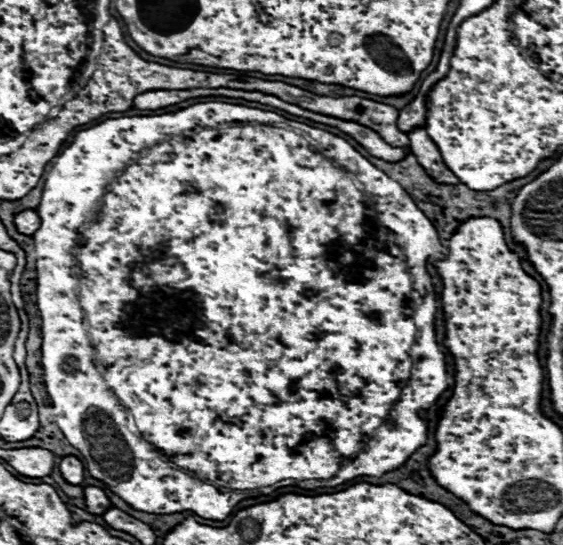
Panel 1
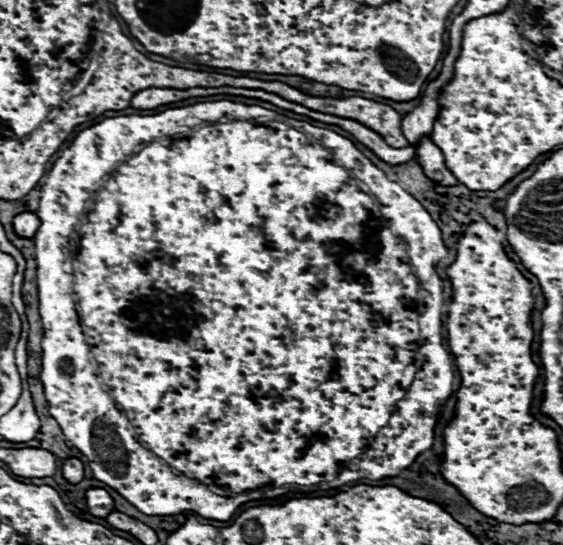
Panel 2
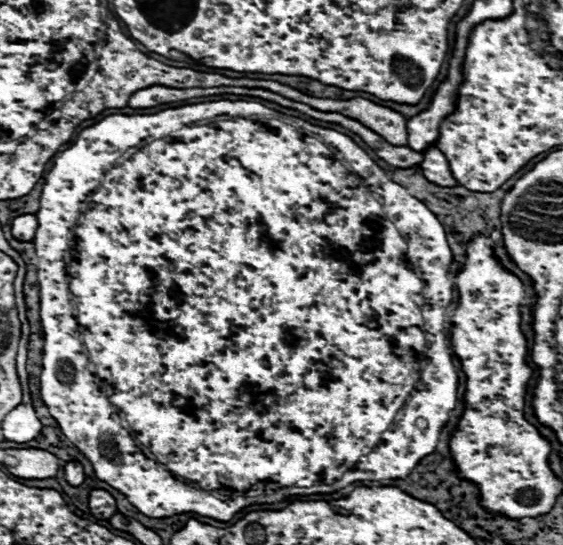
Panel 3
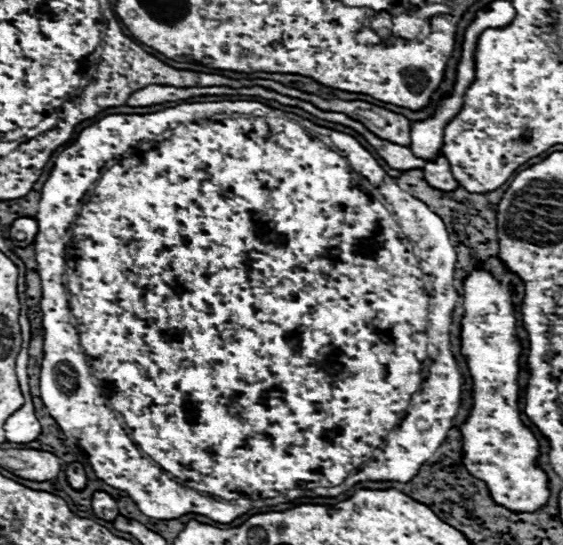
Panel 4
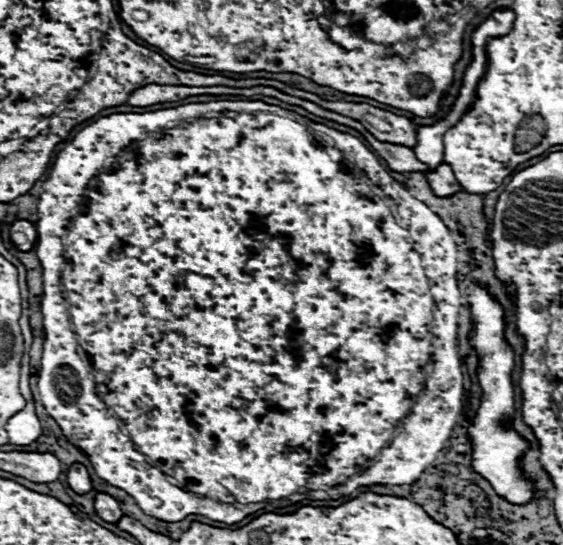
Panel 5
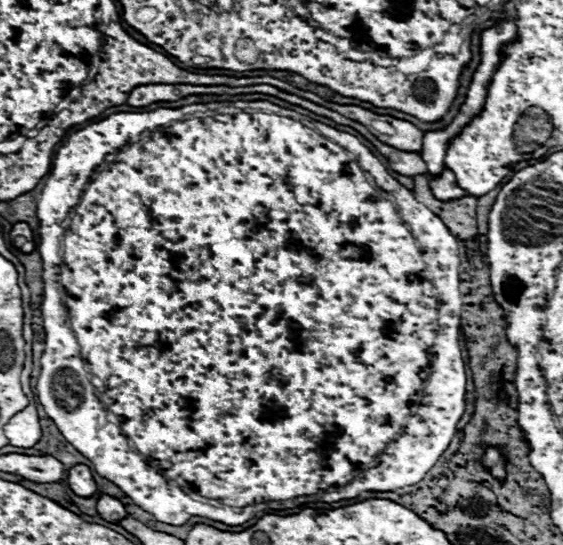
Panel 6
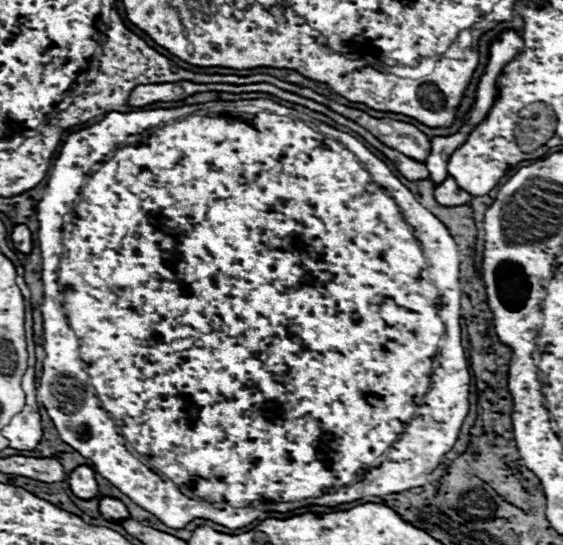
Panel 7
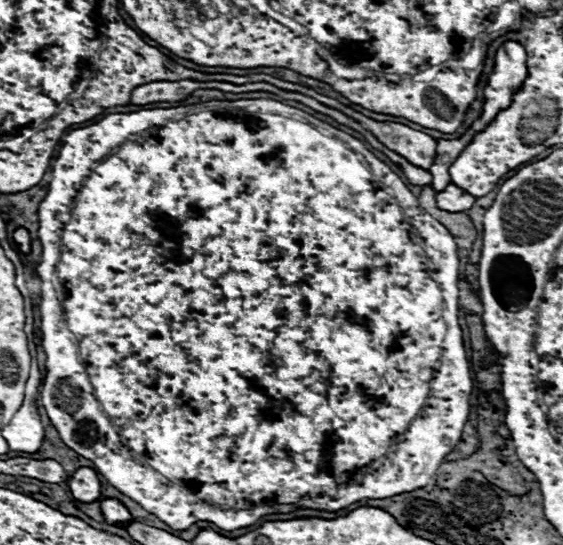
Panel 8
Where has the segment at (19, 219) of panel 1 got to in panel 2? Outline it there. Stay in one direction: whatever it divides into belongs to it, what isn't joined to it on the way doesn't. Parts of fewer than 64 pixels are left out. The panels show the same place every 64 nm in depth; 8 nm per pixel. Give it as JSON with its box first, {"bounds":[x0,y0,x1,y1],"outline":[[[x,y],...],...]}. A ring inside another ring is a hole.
{"bounds":[14,212,40,238],"outline":[[[22,212],[14,218],[14,232],[20,238],[32,238],[32,234],[38,230],[38,226],[40,226],[40,220],[32,212]]]}

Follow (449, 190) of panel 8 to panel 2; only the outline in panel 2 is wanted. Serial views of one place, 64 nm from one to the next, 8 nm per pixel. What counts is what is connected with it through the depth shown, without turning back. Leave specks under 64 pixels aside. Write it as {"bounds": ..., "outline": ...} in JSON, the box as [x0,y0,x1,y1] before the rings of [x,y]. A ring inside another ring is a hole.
{"bounds":[416,138,458,186],"outline":[[[422,138],[422,142],[416,146],[416,152],[418,152],[418,164],[422,166],[424,174],[430,180],[438,182],[440,186],[456,186],[458,184],[458,180],[446,168],[440,148],[430,138]]]}

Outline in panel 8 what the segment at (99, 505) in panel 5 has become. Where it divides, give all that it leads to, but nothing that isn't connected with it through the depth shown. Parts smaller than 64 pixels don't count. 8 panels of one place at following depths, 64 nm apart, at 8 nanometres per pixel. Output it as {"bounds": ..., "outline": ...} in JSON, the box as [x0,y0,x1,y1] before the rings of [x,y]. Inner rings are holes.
{"bounds":[100,498,132,528],"outline":[[[106,498],[100,502],[100,508],[102,508],[102,514],[104,514],[104,520],[108,524],[114,524],[118,528],[126,528],[130,524],[132,514],[128,512],[128,508],[120,502],[120,500],[114,500],[114,498]]]}

